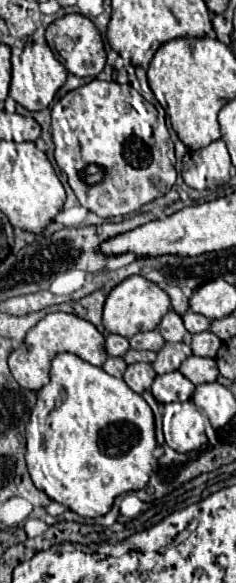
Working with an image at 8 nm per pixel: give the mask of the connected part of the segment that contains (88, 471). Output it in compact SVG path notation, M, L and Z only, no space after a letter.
M58 354L54 360L52 360L52 368L50 368L50 382L38 392L38 402L36 406L31 410L30 420L26 424L26 464L28 464L28 472L30 472L30 478L34 482L34 486L42 492L46 492L54 502L70 508L72 512L84 516L84 518L98 518L98 516L104 516L114 498L124 494L124 492L136 492L140 488L144 488L150 480L151 474L154 472L155 466L157 466L157 459L154 457L154 448L156 448L156 436L155 436L155 422L154 416L152 416L152 410L150 406L146 404L146 400L136 394L134 390L128 388L128 384L122 380L122 378L114 378L110 374L106 374L102 368L98 366L92 366L88 364L86 360L78 358L76 354Z

